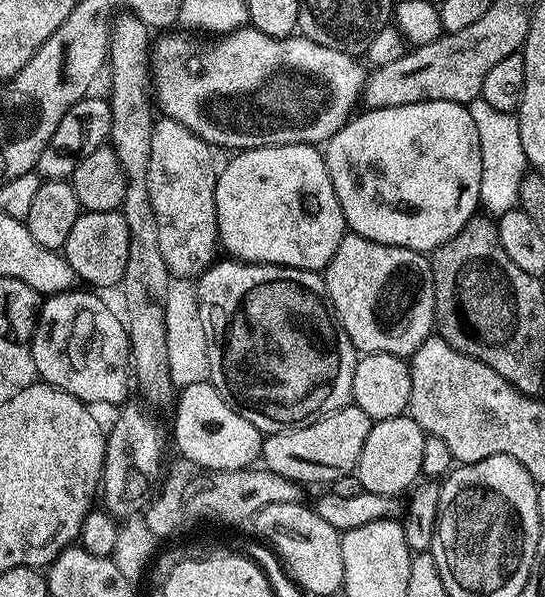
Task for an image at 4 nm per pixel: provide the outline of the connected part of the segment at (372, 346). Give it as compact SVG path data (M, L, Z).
M347 233L343 241L339 241L339 249L335 249L335 257L325 267L323 272L325 288L329 294L329 305L333 308L333 314L337 317L337 322L341 330L347 333L347 337L353 342L358 352L378 355L387 353L388 355L399 355L411 357L423 345L423 341L428 339L435 331L435 285L433 284L433 265L432 262L422 252L403 249L402 247L392 247L391 245L379 245L375 241L367 241L367 237Z

